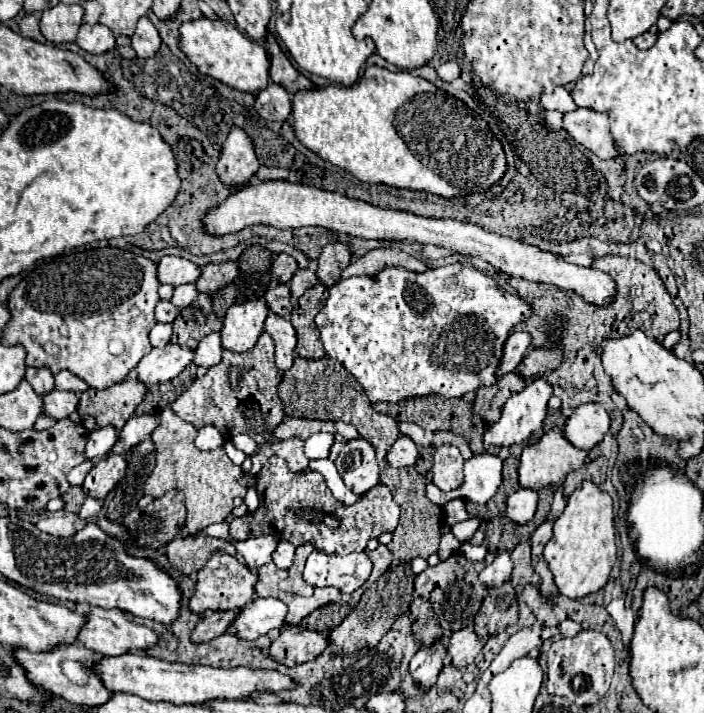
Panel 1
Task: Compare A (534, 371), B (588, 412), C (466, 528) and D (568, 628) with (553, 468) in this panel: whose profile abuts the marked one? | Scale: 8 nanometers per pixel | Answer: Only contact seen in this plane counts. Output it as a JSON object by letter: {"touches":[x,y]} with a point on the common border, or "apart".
{"A":"apart","B":{"touches":[570,442]},"C":"apart","D":"apart"}

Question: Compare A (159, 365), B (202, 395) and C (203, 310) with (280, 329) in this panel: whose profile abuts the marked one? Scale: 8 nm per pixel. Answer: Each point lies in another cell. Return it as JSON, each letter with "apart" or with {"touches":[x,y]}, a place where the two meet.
{"A":"apart","B":{"touches":[274,350]},"C":"apart"}

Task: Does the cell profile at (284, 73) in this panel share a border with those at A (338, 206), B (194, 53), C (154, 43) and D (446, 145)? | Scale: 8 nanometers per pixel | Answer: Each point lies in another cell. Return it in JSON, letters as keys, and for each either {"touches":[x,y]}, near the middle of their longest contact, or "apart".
{"A":"apart","B":{"touches":[269,60]},"C":"apart","D":{"touches":[305,90]}}

